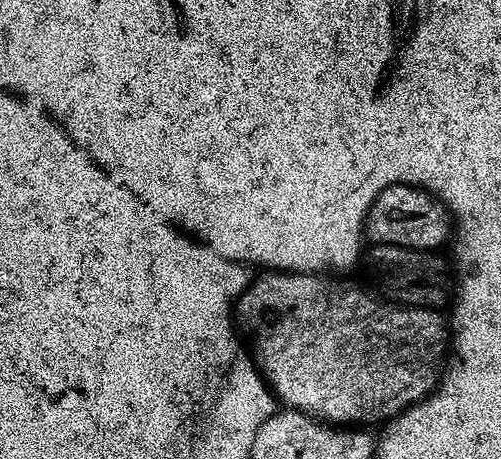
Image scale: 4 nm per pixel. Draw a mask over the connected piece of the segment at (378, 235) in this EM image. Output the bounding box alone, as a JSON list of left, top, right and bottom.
[364,182,451,251]

